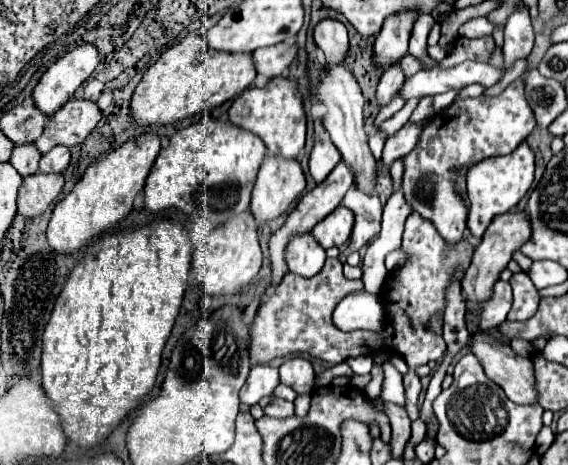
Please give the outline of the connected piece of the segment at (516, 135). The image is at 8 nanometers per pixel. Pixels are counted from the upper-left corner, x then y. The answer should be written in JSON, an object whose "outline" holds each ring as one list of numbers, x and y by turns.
{"outline":[[521,79,513,81,503,93,495,97,479,95,455,99,447,109,439,111,425,123,413,151,401,157,405,165,401,183,405,201,413,211,429,219,445,241,457,243,465,235,469,209,467,197,457,189,459,169,463,165,471,167,483,159,515,151,533,129,535,117,525,101]]}

